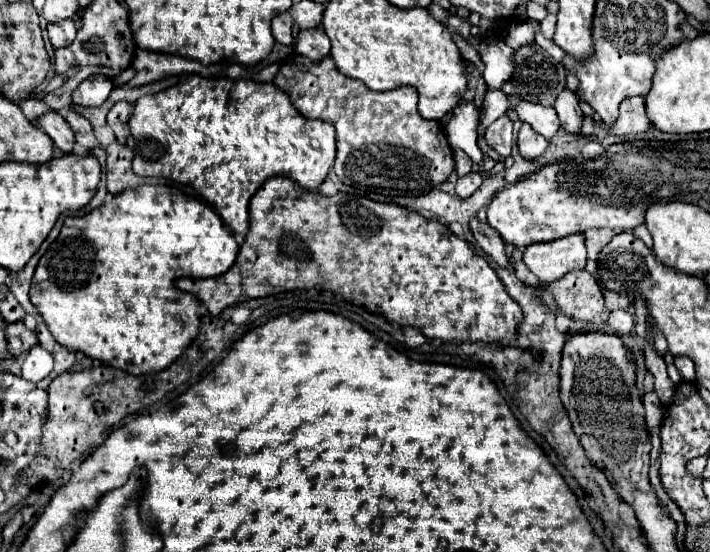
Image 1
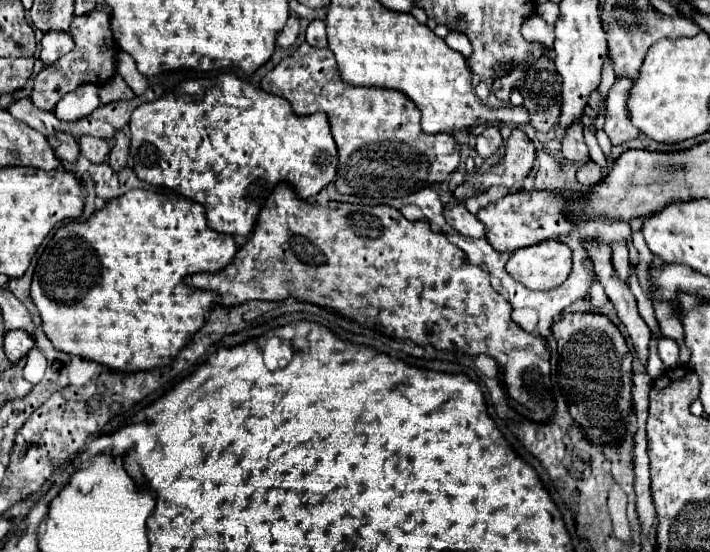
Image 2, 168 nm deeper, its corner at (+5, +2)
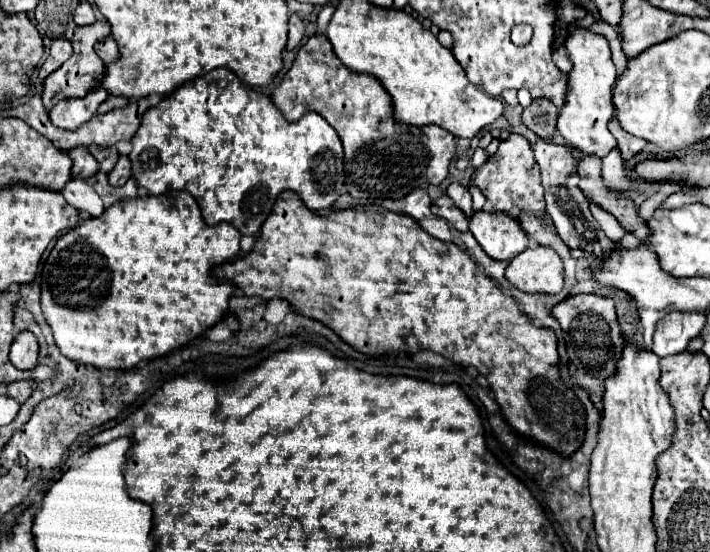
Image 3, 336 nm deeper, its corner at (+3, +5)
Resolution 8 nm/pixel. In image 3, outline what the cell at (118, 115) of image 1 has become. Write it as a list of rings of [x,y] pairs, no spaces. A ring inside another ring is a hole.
[[[120,155],[114,169],[108,173],[108,181],[118,187],[118,185],[124,185],[128,177],[130,177],[130,159],[126,155]]]

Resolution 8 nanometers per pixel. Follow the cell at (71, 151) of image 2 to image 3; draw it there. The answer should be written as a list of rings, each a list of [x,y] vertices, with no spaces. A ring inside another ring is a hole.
[[[72,147],[68,149],[68,157],[74,161],[72,165],[72,177],[88,179],[98,171],[98,161],[92,157],[92,153],[86,147]]]

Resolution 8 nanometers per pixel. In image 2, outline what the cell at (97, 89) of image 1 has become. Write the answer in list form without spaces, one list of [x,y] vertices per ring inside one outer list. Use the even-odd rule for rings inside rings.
[[[86,84],[86,86],[76,88],[72,94],[66,94],[58,102],[54,112],[62,122],[76,122],[76,120],[92,114],[98,106],[100,106],[98,88],[92,84]]]

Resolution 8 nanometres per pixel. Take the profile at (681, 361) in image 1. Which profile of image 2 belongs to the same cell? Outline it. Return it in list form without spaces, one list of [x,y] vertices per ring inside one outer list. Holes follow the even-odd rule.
[[[662,336],[658,340],[658,356],[664,362],[666,368],[678,368],[680,360],[678,360],[678,344],[672,338]]]

